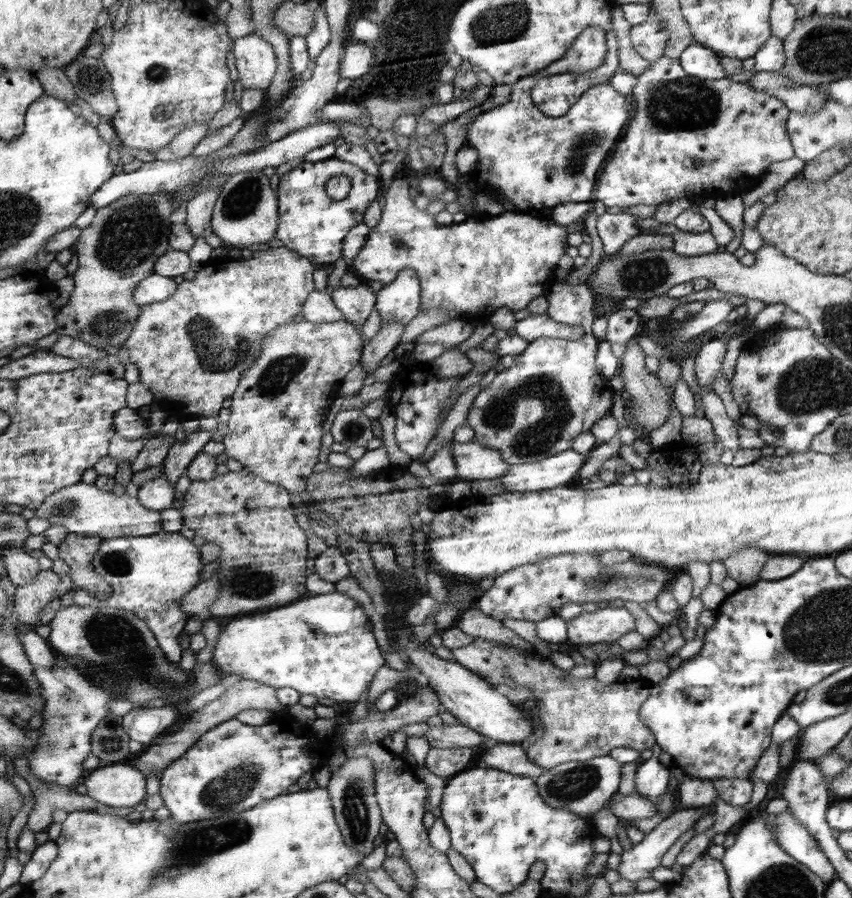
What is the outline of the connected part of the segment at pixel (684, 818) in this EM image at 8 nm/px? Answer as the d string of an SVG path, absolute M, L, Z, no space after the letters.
M712 806L678 810L678 812L672 813L660 822L653 830L651 830L651 833L645 834L645 837L641 842L633 844L632 848L625 850L621 854L622 859L617 870L622 878L631 880L632 882L642 880L643 878L650 878L654 868L658 868L658 866L661 865L662 857L667 853L667 850L670 850L670 846L680 838L682 833L697 823L702 816L709 815L706 813L713 813Z

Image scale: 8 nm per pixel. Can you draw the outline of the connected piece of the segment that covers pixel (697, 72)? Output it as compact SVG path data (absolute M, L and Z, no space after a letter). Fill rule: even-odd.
M694 41L677 58L686 72L698 78L721 79L726 76L721 57L715 50Z

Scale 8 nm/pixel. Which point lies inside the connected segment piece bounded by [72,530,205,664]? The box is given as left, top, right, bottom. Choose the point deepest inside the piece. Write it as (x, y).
(148, 574)

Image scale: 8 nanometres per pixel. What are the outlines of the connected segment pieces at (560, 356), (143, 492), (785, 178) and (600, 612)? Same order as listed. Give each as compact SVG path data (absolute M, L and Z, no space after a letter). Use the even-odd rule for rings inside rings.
M558 283L545 295L549 308L548 317L555 322L568 326L581 326L584 335L577 340L542 337L530 341L524 353L513 357L513 363L499 373L493 373L485 380L481 391L474 398L467 416L470 428L474 430L474 441L500 452L502 460L509 465L539 462L554 457L556 452L570 450L574 439L582 432L588 432L592 426L606 416L612 406L614 390L608 380L604 380L596 366L597 335L592 334L592 322L596 321L594 300L596 296L587 283L570 285Z
M154 472L154 479L139 486L137 499L142 506L149 507L150 510L164 511L172 507L176 498L174 486L170 486L167 476Z
M797 155L782 162L772 162L768 167L768 174L763 177L760 185L741 195L744 207L752 206L769 193L776 193L791 179L798 176L805 166L806 162Z
M621 603L613 607L610 605L598 606L596 612L582 610L578 617L567 622L567 640L570 644L574 644L577 647L598 644L598 642L609 644L616 642L616 640L618 641L624 634L635 630L635 624L635 616L630 610L624 608Z

